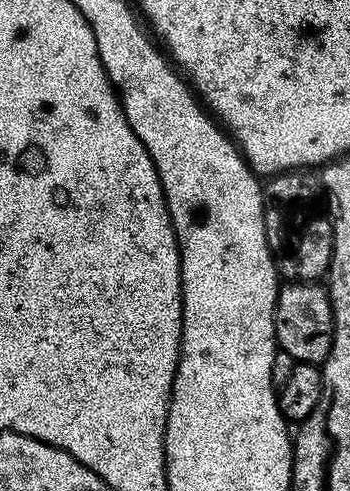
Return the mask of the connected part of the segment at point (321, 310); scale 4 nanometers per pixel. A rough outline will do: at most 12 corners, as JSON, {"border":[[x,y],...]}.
{"border":[[279,285],[274,341],[295,363],[332,348],[325,285]]}

